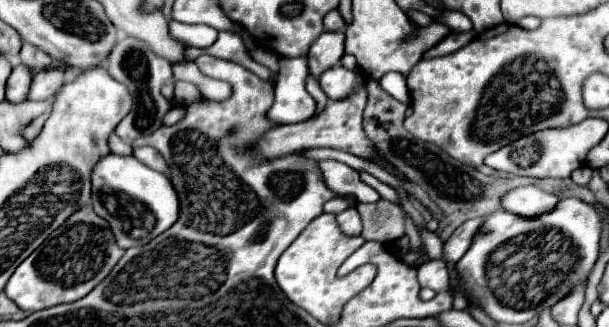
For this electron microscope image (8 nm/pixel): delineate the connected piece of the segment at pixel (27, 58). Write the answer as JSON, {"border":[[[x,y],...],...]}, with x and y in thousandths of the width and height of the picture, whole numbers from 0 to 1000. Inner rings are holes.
{"border":[[[38,131],[38,150],[34,150],[31,174],[34,174],[34,193],[44,199],[48,211],[71,217],[71,211],[80,211],[87,199],[87,180],[77,162],[64,156],[61,144],[54,144],[48,131]]]}

